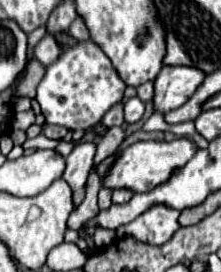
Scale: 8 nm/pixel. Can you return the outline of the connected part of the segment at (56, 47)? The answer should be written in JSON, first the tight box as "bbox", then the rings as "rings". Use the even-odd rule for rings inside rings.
{"bbox":[33,34,63,66],"rings":[[[47,34],[37,46],[35,46],[35,52],[33,52],[33,56],[43,64],[43,66],[49,66],[49,64],[53,64],[61,54],[63,54],[63,44],[61,42],[57,42],[57,38],[55,38],[55,34]]]}

